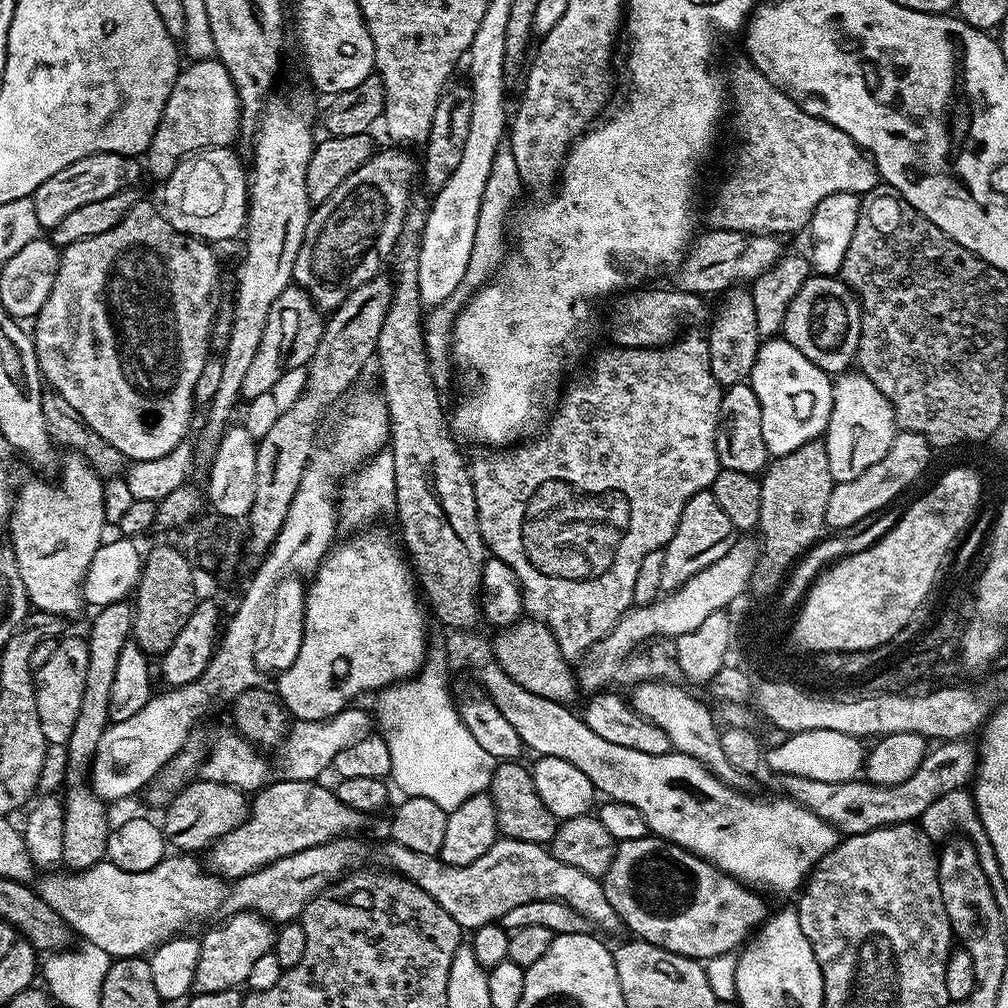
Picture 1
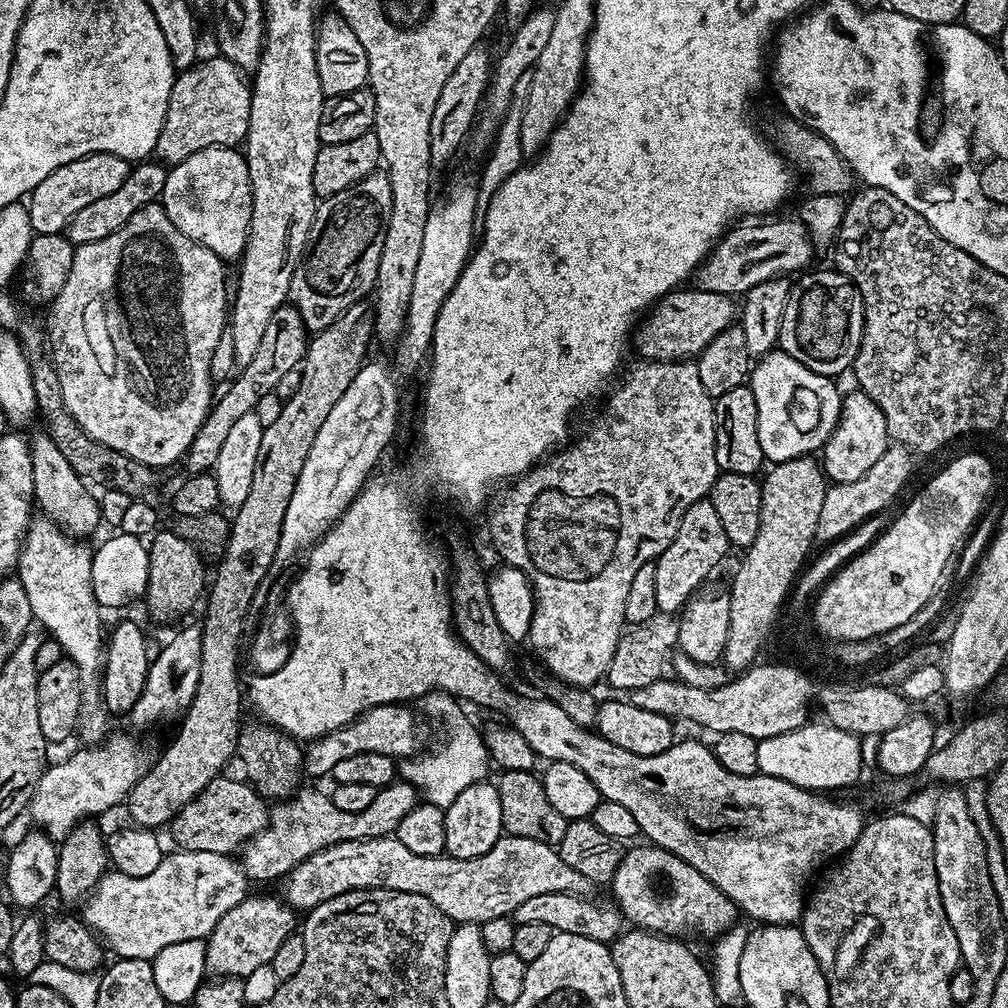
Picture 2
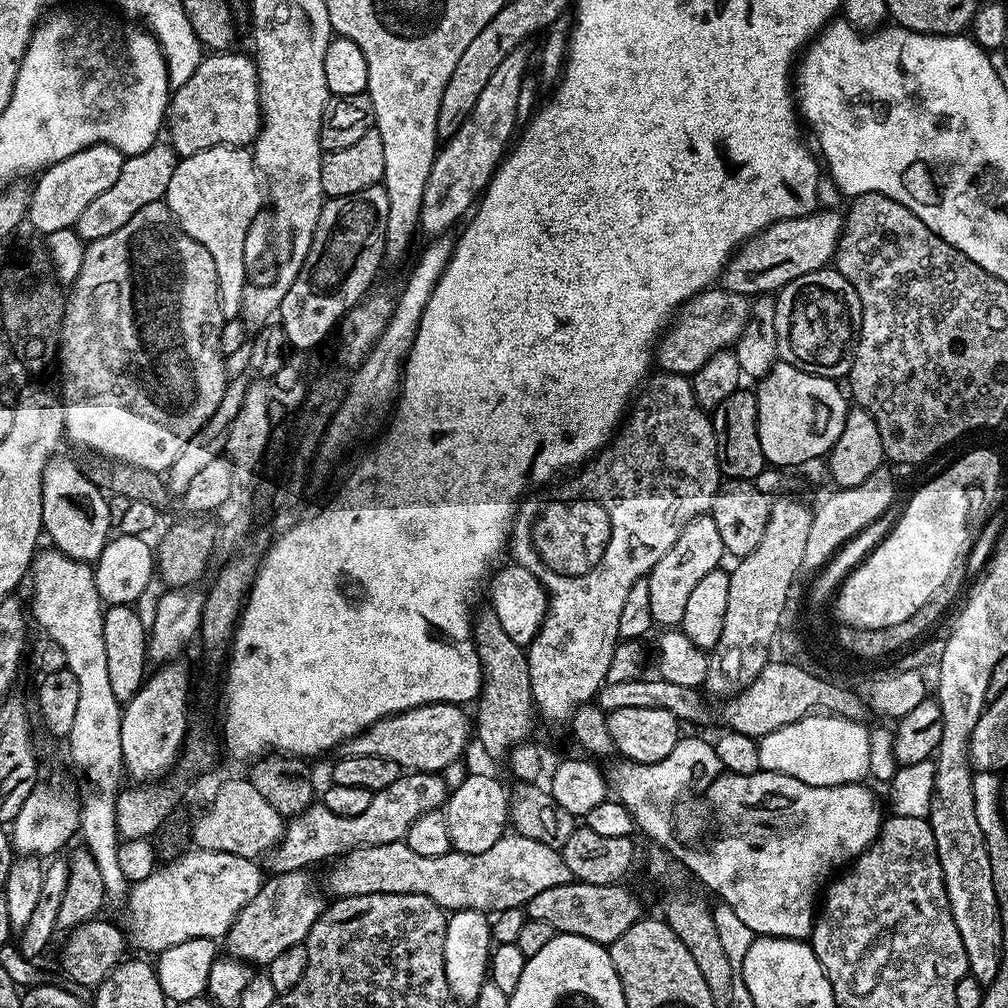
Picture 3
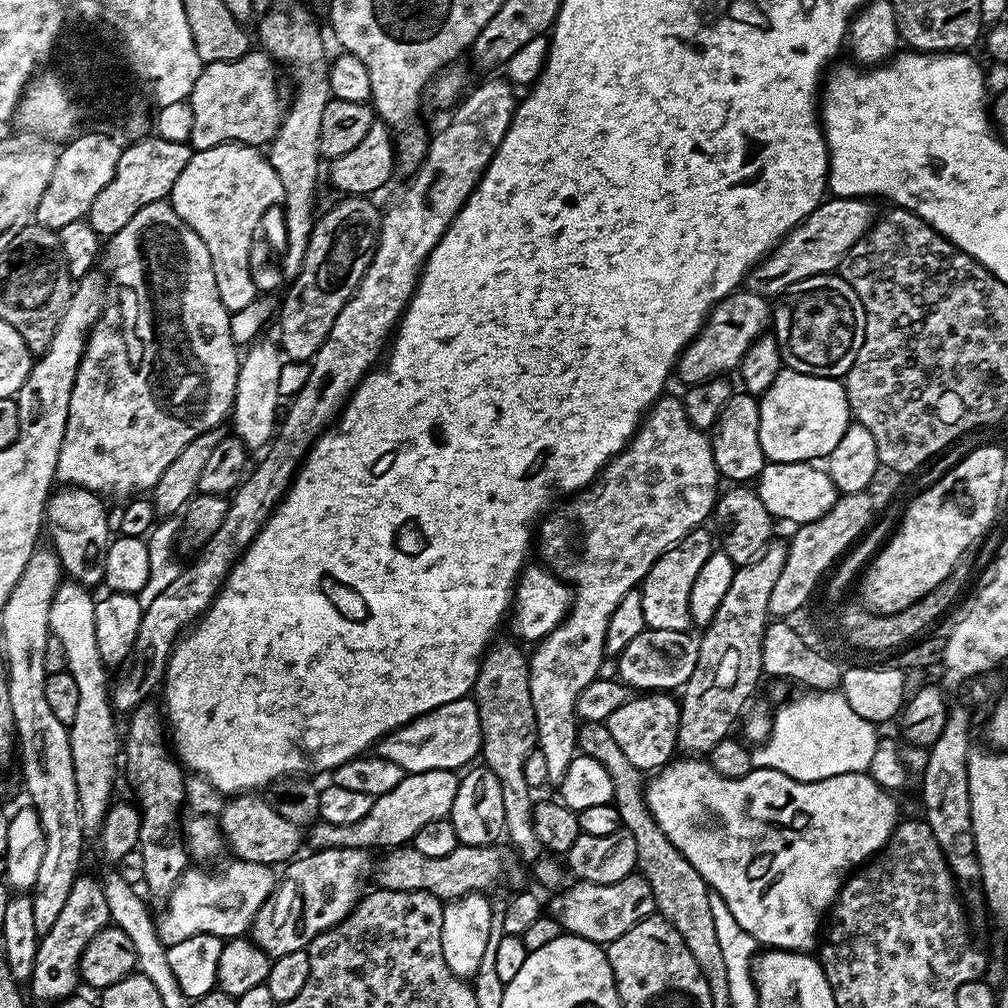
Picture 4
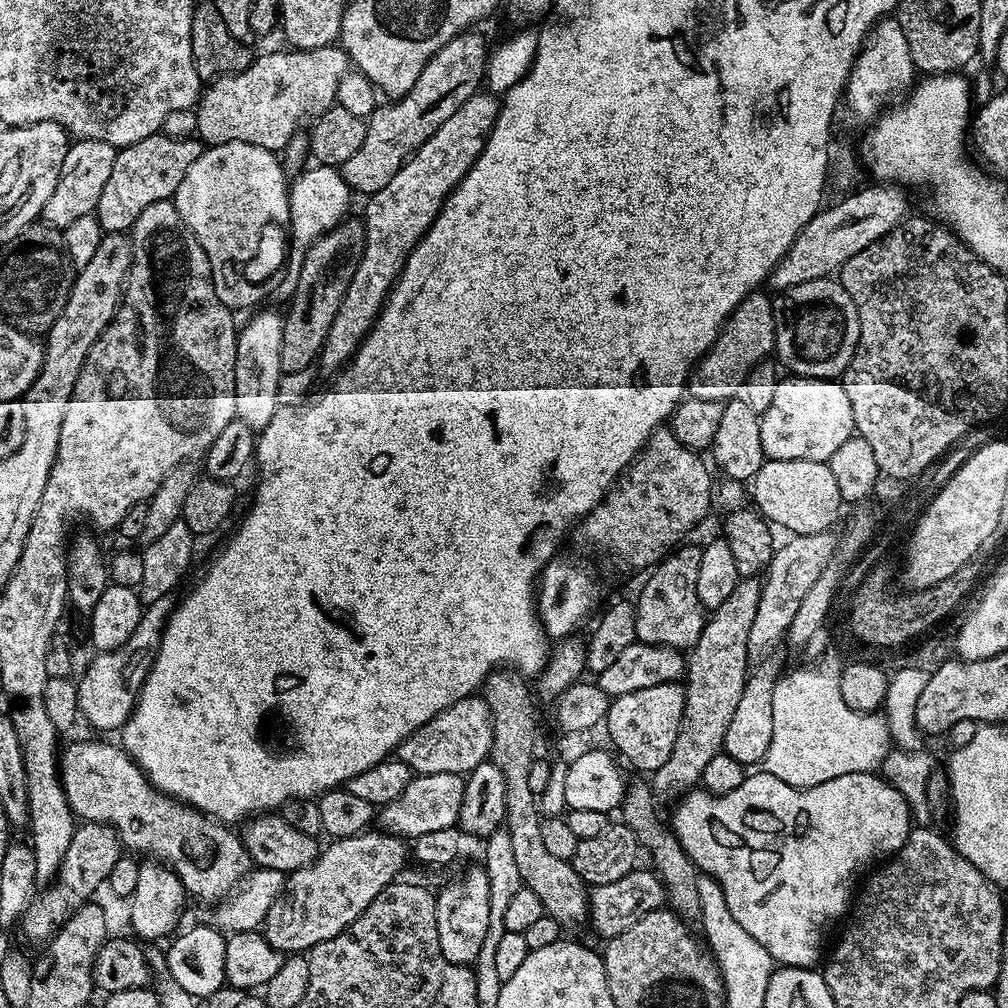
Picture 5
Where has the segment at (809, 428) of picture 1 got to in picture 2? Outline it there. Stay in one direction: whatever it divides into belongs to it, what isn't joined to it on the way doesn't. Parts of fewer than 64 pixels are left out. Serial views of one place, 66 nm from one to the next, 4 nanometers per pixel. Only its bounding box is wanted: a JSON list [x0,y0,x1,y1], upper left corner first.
[750,350,842,464]

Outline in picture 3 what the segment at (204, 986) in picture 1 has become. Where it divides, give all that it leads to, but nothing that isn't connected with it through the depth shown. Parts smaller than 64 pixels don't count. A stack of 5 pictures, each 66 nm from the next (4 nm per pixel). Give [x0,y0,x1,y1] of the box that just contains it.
[226,870,326,966]

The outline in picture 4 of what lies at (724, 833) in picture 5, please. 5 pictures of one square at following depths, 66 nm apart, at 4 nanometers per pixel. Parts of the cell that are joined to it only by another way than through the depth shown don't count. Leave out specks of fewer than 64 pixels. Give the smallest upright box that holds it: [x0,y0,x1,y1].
[644,758,898,953]

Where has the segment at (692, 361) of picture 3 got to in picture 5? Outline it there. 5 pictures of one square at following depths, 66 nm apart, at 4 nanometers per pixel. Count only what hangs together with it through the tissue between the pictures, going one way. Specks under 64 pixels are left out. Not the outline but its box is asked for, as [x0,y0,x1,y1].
[686,290,776,404]

